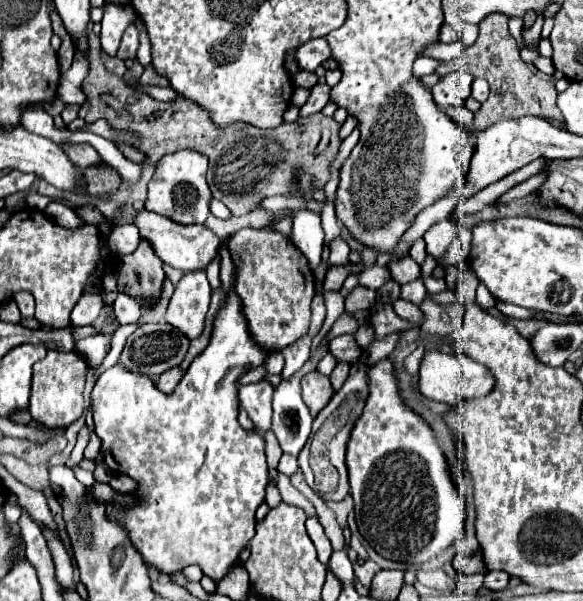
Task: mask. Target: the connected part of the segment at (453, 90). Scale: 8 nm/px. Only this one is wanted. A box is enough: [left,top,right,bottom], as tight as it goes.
[433,72,473,106]

